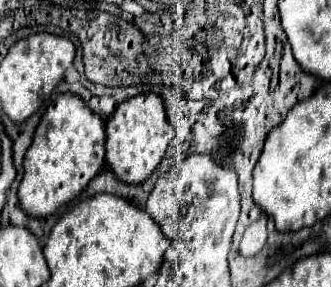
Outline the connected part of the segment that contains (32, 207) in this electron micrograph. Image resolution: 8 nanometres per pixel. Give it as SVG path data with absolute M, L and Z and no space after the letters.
M74 93L58 95L50 103L46 113L42 115L42 119L36 127L36 133L34 133L34 141L32 141L30 149L26 151L24 177L22 177L22 183L18 187L20 207L32 217L48 217L60 205L64 205L64 203L72 201L76 195L80 195L80 191L88 185L88 181L104 167L104 137L106 137L104 135L104 121L100 119L100 115L90 111L88 105Z

